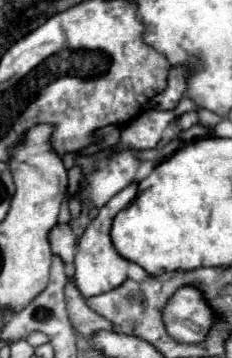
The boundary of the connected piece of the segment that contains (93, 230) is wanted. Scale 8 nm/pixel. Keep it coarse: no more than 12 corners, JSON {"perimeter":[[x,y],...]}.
{"perimeter":[[139,182],[115,194],[83,232],[75,284],[85,298],[127,278],[129,260],[111,242],[113,218]]}

